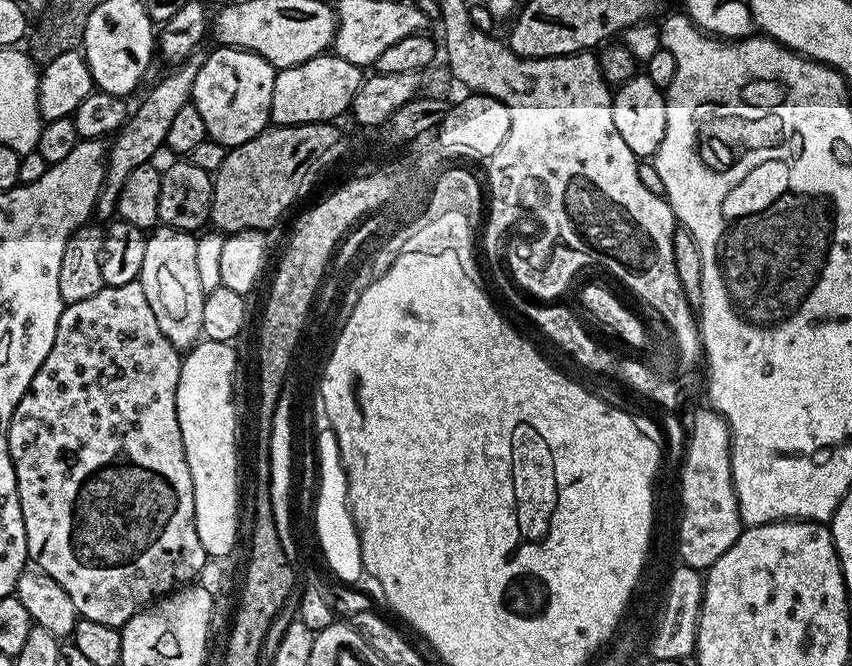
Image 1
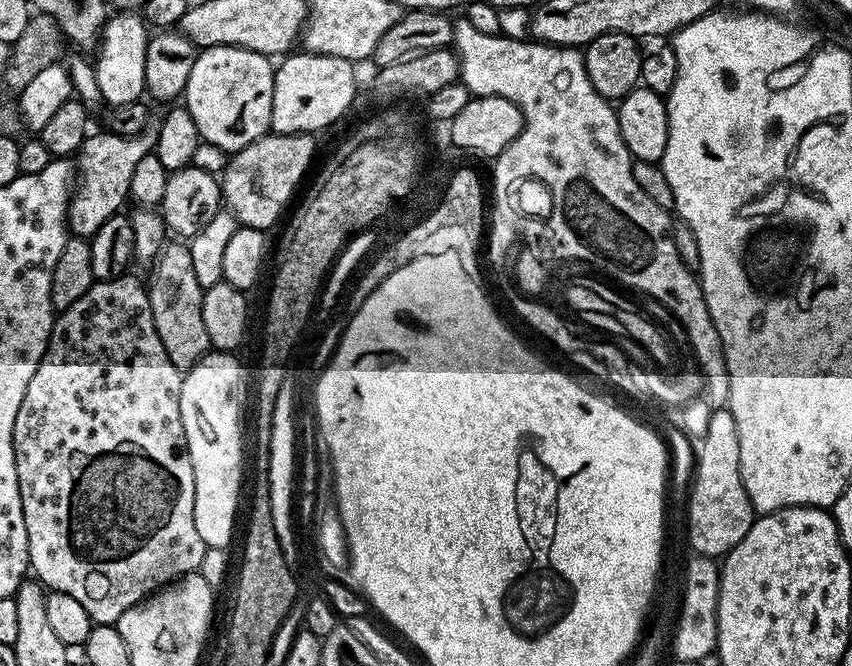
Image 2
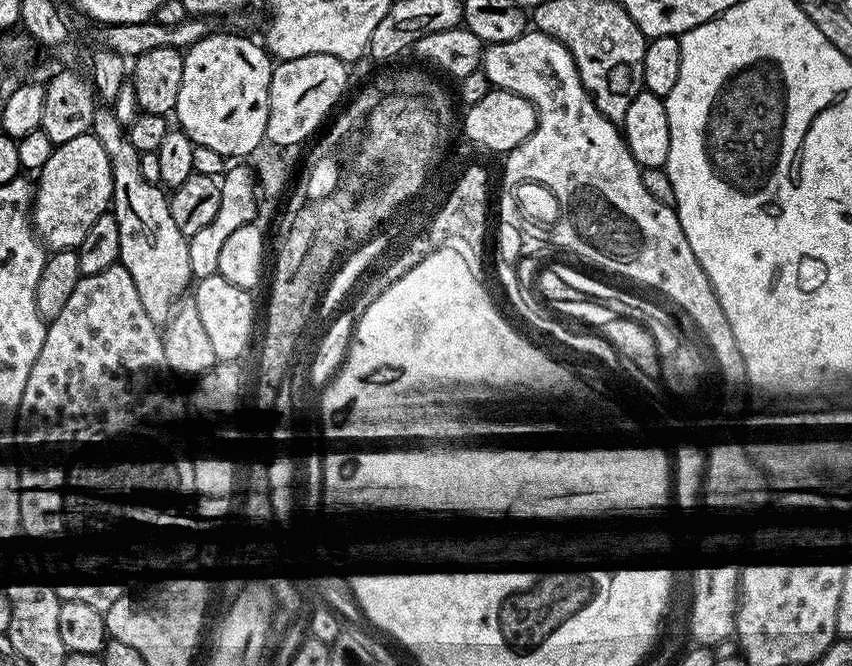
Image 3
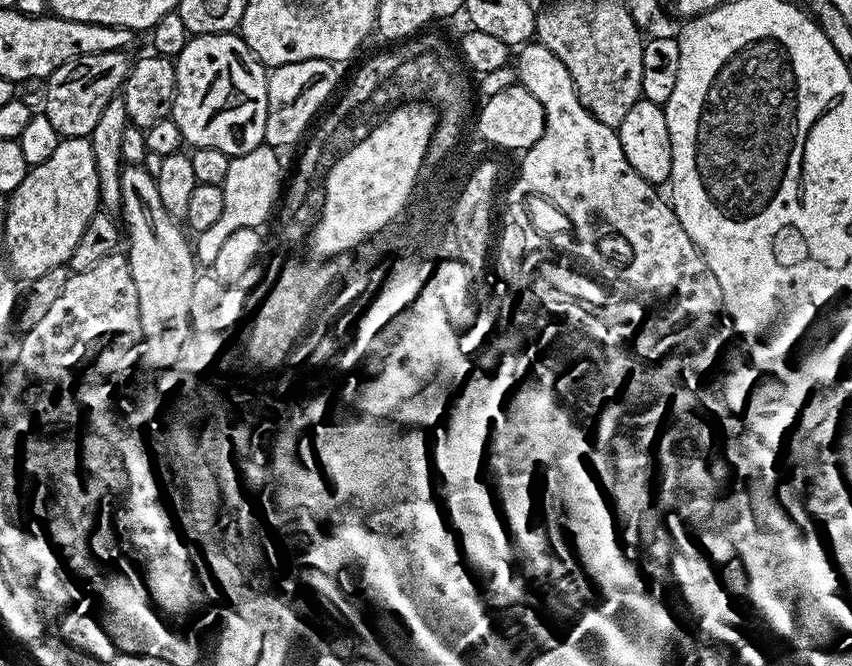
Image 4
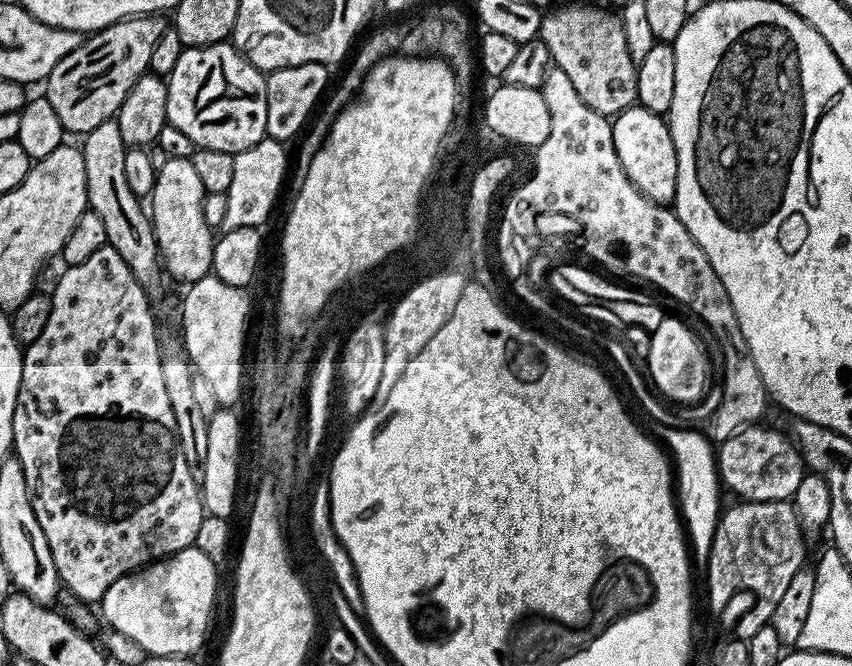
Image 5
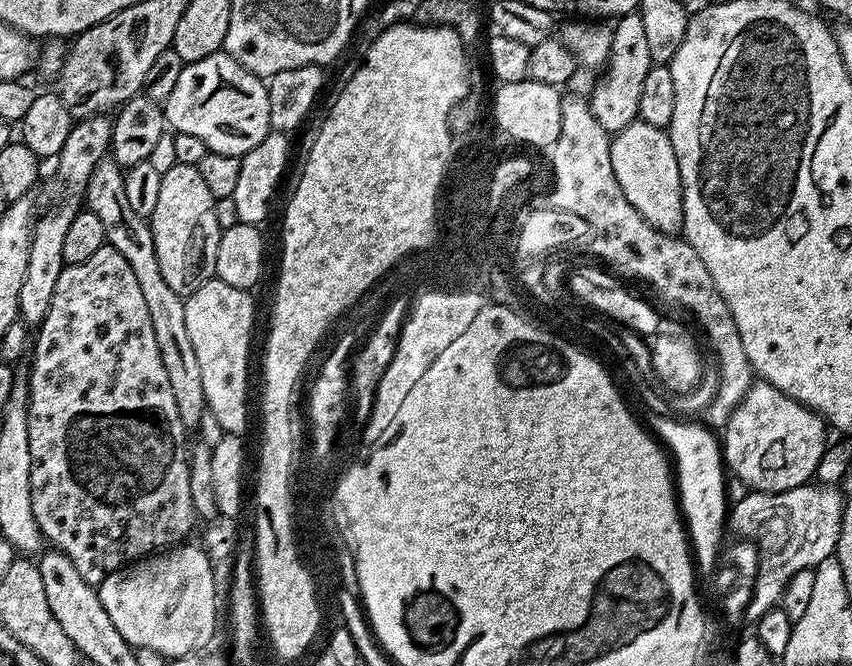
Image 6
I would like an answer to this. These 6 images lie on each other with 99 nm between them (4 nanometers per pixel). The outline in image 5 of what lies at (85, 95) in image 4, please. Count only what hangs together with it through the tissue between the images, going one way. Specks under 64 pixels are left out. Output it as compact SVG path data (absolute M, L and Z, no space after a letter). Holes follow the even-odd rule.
M153 14L114 22L81 39L80 45L54 66L46 81L46 95L65 133L87 134L115 117L134 82L149 71L150 54L154 54L158 38L166 31L164 19L163 15Z

